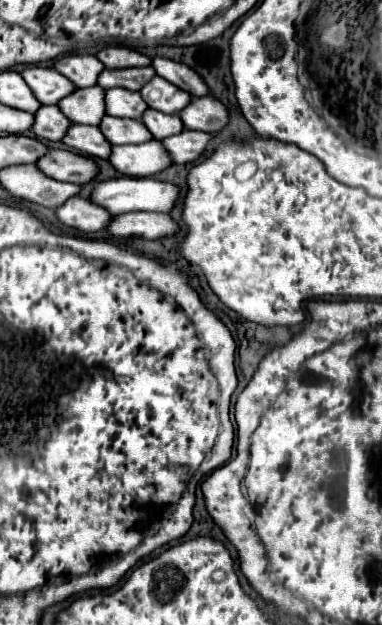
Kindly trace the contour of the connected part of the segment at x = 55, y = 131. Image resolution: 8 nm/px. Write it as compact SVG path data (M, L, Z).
M44 105L36 113L36 121L34 121L32 133L38 139L60 141L60 137L64 137L64 133L68 133L70 125L72 125L72 121L68 121L68 117L64 117L60 107Z

